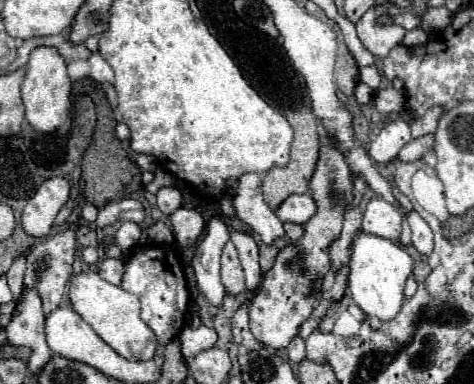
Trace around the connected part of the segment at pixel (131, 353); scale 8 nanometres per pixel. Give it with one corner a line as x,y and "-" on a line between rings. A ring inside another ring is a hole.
96,272
78,274
70,284
70,300
72,308
94,328
94,332
114,348
126,360
150,360
156,354
156,334
142,322
140,318
140,302
138,296
102,280

